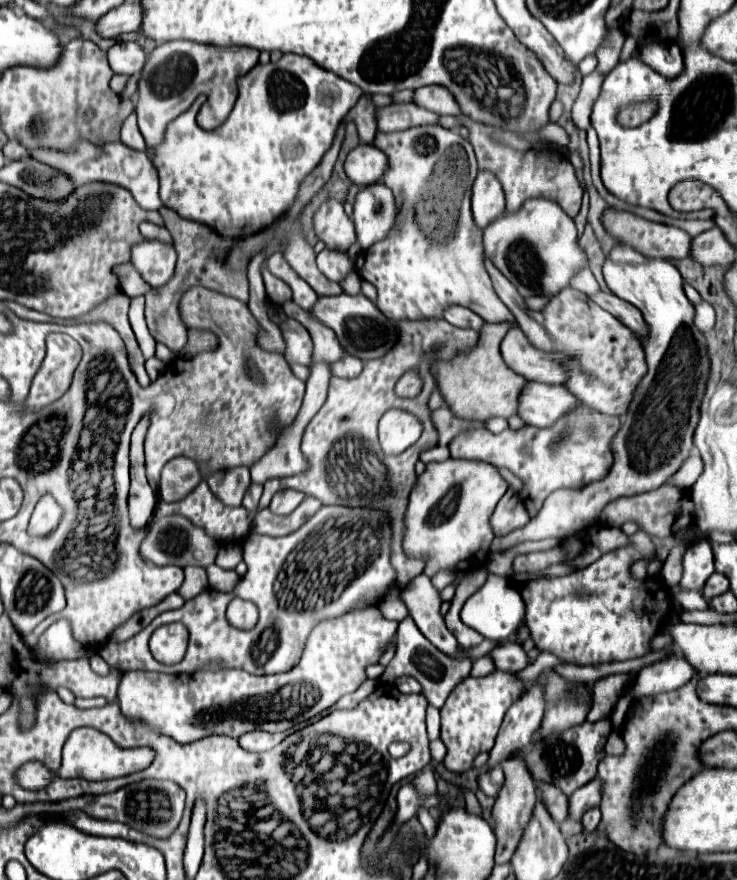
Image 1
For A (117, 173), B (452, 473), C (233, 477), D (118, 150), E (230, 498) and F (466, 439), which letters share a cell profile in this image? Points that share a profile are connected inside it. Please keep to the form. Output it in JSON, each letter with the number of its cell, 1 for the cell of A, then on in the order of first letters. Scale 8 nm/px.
{"A":1,"B":2,"C":3,"D":1,"E":3,"F":4}

